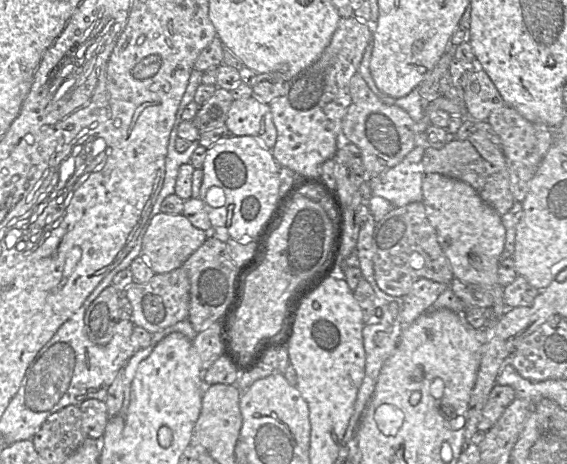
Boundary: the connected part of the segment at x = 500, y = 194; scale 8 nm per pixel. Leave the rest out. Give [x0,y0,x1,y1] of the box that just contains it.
[422,131,515,216]

